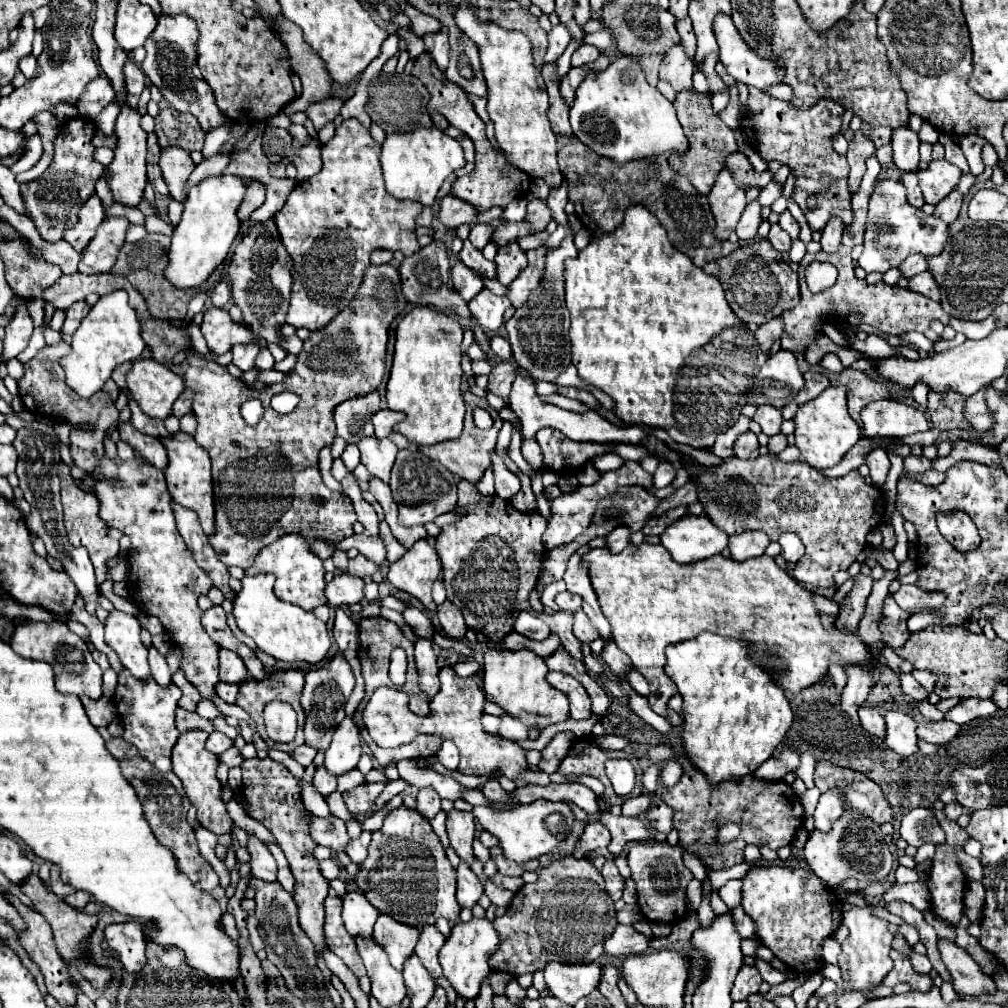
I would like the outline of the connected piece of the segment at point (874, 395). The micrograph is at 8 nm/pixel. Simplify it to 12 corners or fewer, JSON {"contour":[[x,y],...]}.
{"contour":[[847,369],[823,373],[831,385],[847,387],[849,415],[861,425],[859,411],[889,397],[887,383]]}

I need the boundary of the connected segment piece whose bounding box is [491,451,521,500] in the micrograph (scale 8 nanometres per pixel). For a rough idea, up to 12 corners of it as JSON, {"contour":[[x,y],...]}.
{"contour":[[495,451],[491,453],[495,494],[510,500],[521,482]]}

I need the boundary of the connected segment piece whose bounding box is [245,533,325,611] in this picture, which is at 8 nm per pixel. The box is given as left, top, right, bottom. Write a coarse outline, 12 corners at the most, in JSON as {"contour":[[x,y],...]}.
{"contour":[[293,533],[267,545],[245,575],[273,573],[281,601],[325,605],[323,561]]}

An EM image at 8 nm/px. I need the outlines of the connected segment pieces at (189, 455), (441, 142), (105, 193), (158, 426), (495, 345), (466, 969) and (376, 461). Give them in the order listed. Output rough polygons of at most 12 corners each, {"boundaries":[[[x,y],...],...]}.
{"boundaries":[[[193,437],[163,439],[171,499],[213,535],[211,461]],[[441,129],[387,135],[385,189],[433,205],[447,175],[465,167]],[[107,173],[97,180],[96,195],[101,199],[105,217],[107,211],[114,203]],[[133,399],[129,403],[131,423],[137,431],[169,437],[163,421],[147,417]],[[499,335],[491,339],[491,349],[503,361],[511,359],[511,345]],[[487,919],[457,923],[439,951],[443,977],[475,999],[497,951]],[[389,439],[357,443],[367,471],[389,483],[397,447]]]}

